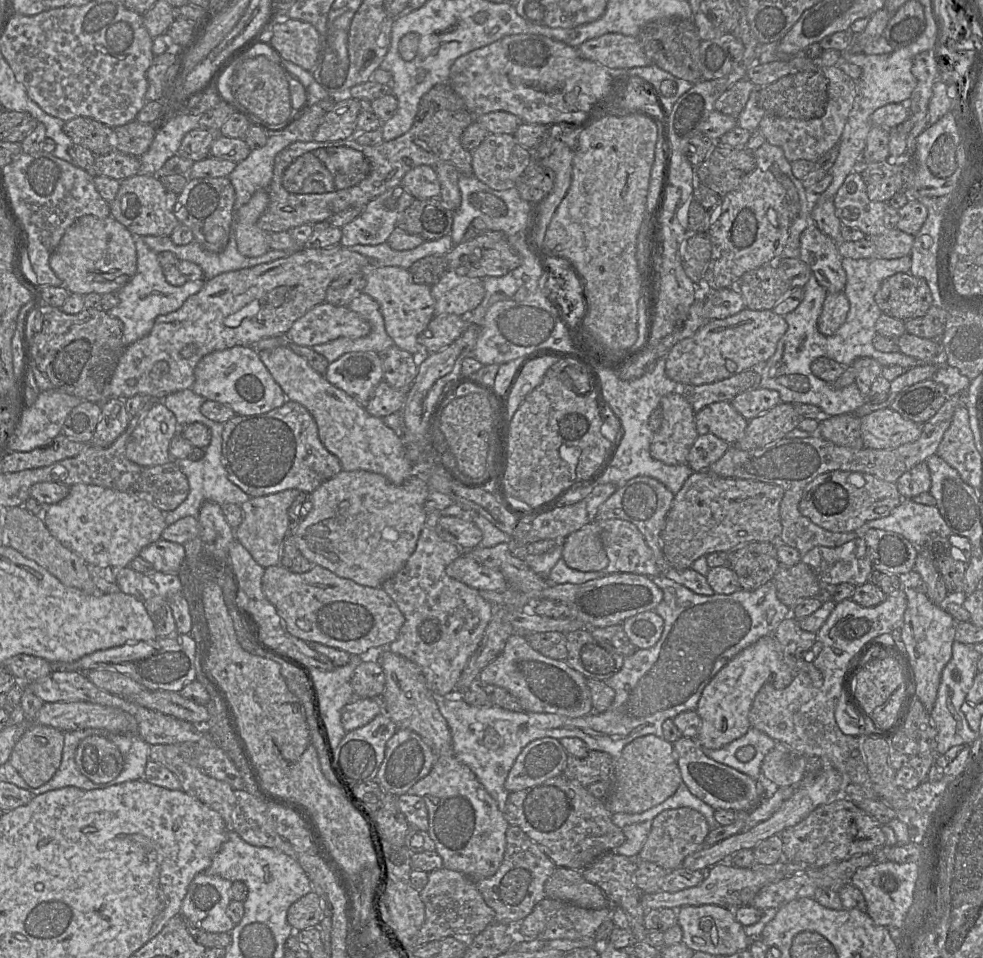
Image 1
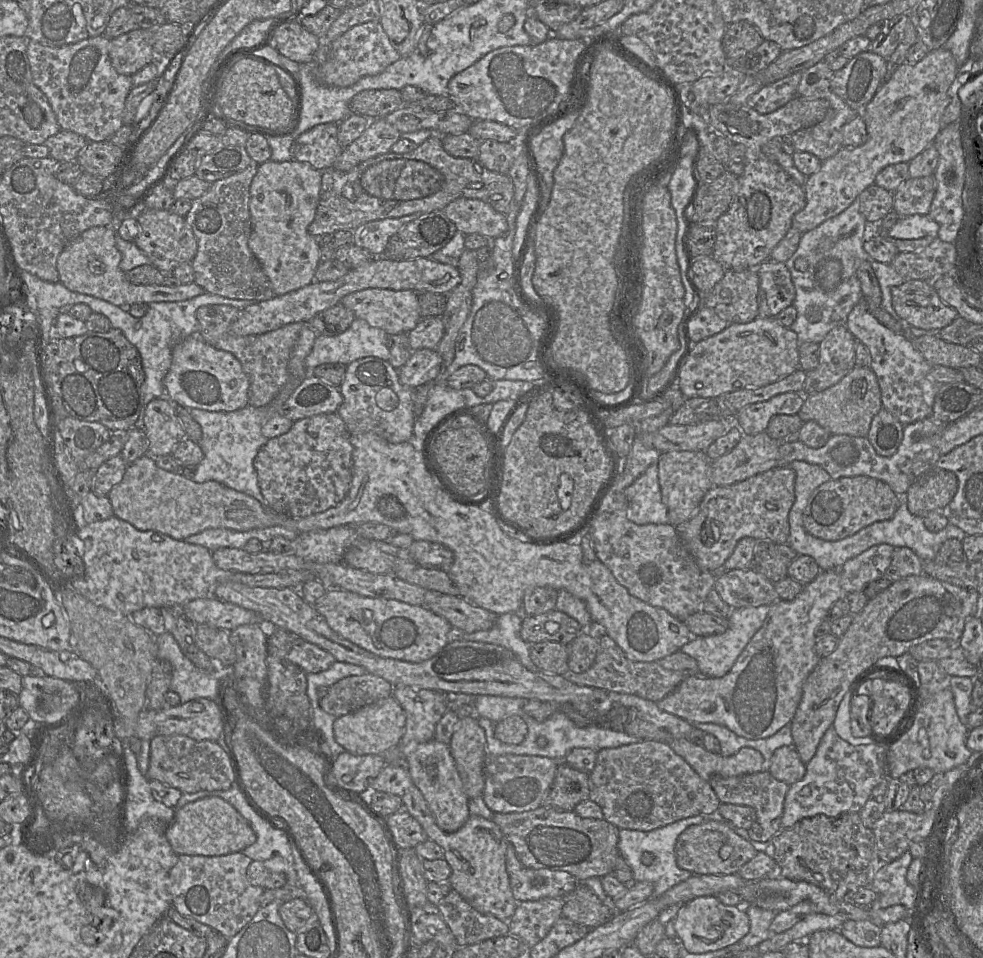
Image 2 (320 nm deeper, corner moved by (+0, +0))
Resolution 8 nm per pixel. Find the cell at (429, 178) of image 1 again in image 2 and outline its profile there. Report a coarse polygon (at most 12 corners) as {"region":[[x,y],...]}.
{"region":[[458,198],[443,212],[464,235],[493,241],[506,215],[478,199]]}

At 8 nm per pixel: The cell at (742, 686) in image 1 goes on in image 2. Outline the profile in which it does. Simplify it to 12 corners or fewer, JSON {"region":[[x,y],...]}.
{"region":[[821,571],[778,599],[727,674],[657,706],[747,739],[791,723],[843,594]]}

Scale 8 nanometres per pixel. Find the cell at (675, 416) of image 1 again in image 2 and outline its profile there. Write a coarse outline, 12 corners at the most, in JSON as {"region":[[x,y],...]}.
{"region":[[703,451],[661,453],[668,523],[693,516],[714,486]]}

